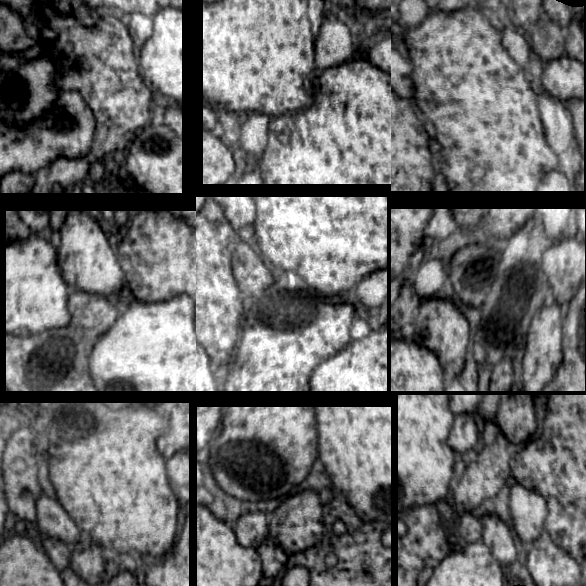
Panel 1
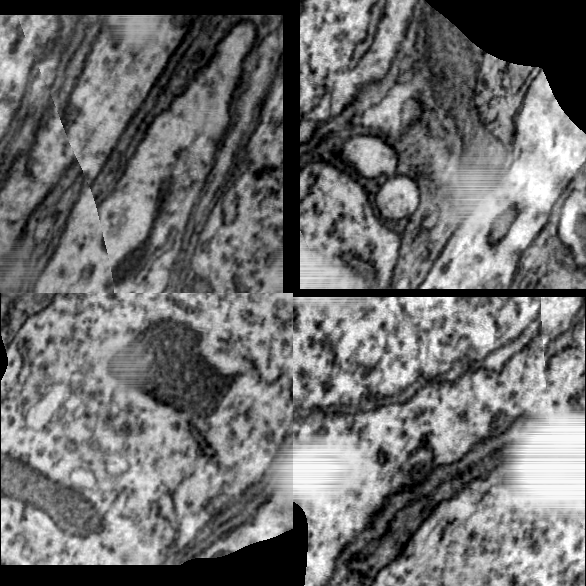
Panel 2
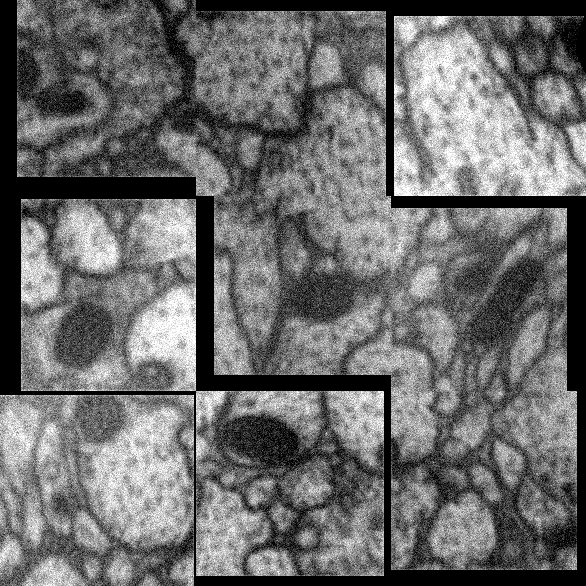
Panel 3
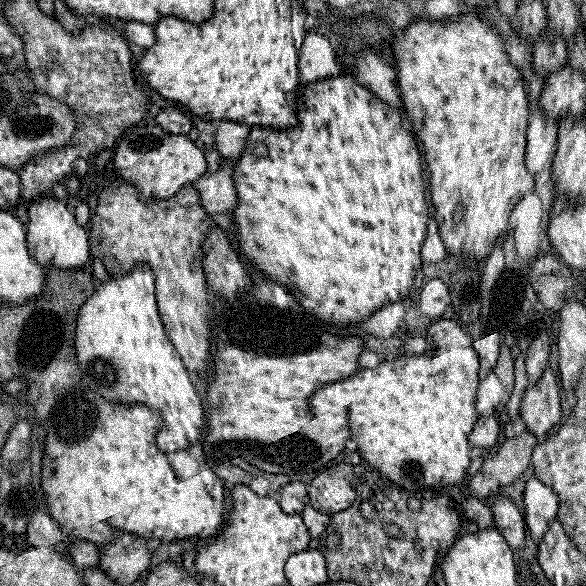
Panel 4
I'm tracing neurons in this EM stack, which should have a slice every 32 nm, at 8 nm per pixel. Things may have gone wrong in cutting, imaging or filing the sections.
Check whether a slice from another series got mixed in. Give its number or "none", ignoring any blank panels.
2

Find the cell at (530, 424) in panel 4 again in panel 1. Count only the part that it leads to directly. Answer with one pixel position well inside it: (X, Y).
(517, 416)

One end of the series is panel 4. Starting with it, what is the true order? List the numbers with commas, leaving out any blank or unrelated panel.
4, 3, 1

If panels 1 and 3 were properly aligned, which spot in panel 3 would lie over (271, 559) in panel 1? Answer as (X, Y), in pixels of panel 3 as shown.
(280, 518)

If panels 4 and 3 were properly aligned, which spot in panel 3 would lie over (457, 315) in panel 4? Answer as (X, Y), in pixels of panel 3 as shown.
(447, 304)

